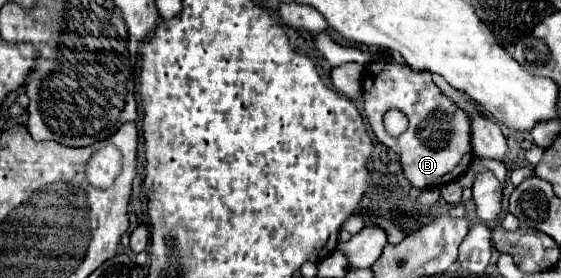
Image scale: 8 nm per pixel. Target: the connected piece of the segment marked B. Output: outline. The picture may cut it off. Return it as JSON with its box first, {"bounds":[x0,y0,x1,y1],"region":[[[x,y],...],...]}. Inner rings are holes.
{"bounds":[362,58,472,188],"region":[[[378,58],[366,66],[362,98],[376,138],[400,154],[404,174],[416,188],[440,188],[452,180],[458,180],[468,170],[472,162],[470,120],[448,98],[444,98],[430,76],[416,74],[400,62]],[[390,108],[404,112],[408,118],[408,128],[400,136],[390,136],[384,128],[384,114]],[[434,126],[440,128],[434,130]]]}

